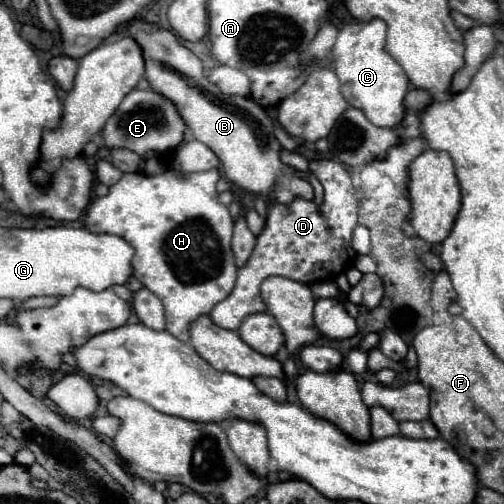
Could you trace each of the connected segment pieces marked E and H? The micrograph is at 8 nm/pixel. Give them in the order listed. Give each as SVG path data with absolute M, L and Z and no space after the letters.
M133 89L103 127L103 139L109 149L113 149L113 145L121 145L125 149L133 149L141 157L157 157L159 153L175 151L183 141L183 133L185 123L181 121L175 105L151 89Z
M167 167L161 175L143 175L143 173L125 173L115 185L109 187L109 193L105 197L95 197L87 211L85 211L85 217L83 217L83 223L85 223L85 229L93 231L93 233L111 233L111 235L119 235L123 237L133 249L135 249L135 255L133 255L133 261L131 261L131 267L133 267L133 273L135 277L143 283L143 287L147 287L149 291L153 291L165 305L165 317L167 317L167 331L173 333L177 339L181 341L189 341L189 325L201 317L201 315L207 315L219 301L223 301L233 285L235 285L235 277L237 277L237 265L235 265L235 255L231 251L231 231L233 231L233 219L229 215L229 209L219 203L219 193L217 193L217 181L221 179L221 173L219 169L209 169L209 171L201 171L201 173L183 173L179 169L173 169L173 167Z

